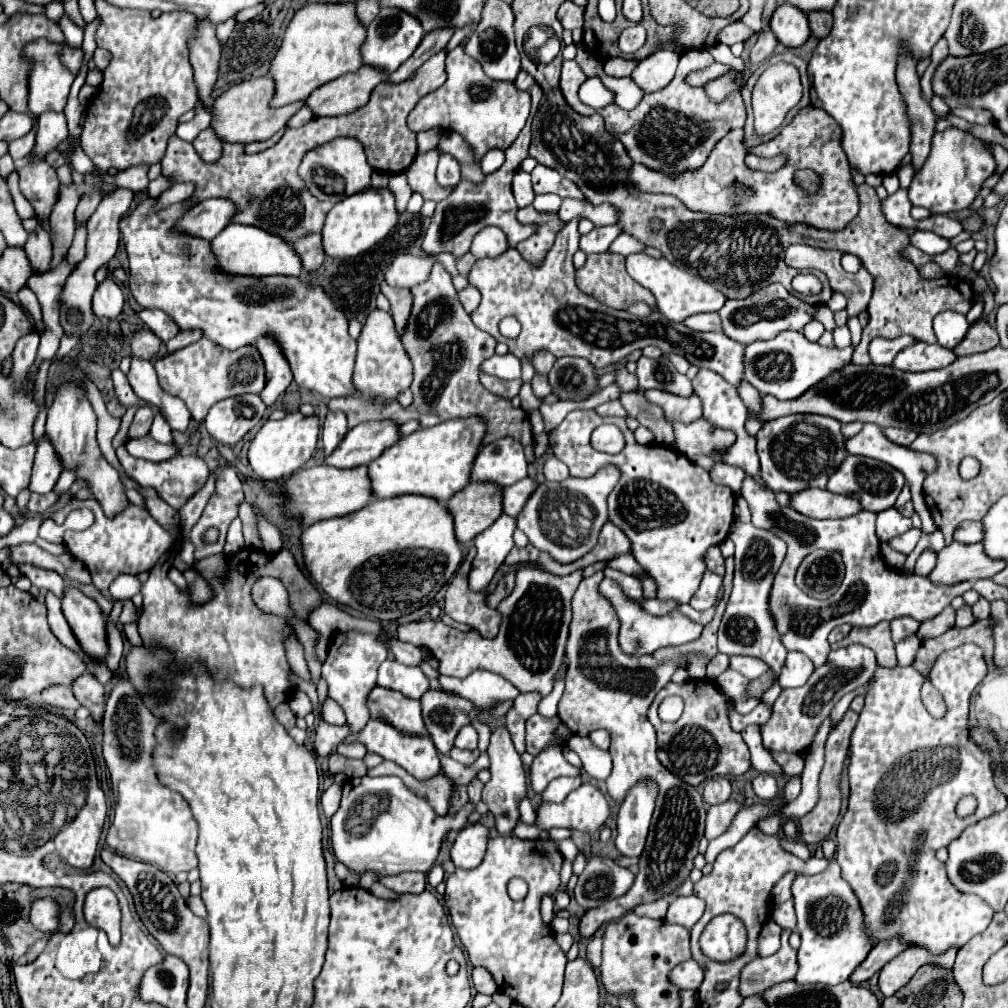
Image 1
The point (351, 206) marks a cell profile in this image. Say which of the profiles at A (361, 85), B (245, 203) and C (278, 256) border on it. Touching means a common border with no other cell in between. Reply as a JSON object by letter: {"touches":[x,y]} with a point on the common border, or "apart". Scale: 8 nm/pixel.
{"A":"apart","B":{"touches":[325,217]},"C":"apart"}

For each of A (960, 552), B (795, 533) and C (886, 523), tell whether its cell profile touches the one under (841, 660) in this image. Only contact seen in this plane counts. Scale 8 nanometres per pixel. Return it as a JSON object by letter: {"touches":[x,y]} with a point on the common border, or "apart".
{"A":"apart","B":{"touches":[825,661]},"C":"apart"}

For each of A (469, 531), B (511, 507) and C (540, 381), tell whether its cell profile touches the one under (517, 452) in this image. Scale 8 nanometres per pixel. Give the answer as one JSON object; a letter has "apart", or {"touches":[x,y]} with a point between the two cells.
{"A":{"touches":[488,481]},"B":{"touches":[515,482]},"C":"apart"}

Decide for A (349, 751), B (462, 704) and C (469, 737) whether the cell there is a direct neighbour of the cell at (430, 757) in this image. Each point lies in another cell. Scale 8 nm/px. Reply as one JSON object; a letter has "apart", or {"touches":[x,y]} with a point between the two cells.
{"A":{"touches":[360,743]},"B":{"touches":[434,744]},"C":"apart"}

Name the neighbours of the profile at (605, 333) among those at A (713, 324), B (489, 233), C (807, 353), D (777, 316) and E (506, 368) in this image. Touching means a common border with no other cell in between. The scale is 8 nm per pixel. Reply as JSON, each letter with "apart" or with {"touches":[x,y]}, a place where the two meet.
{"A":{"touches":[700,331]},"B":{"touches":[493,256]},"C":{"touches":[742,362]},"D":{"touches":[733,339]},"E":{"touches":[514,355]}}

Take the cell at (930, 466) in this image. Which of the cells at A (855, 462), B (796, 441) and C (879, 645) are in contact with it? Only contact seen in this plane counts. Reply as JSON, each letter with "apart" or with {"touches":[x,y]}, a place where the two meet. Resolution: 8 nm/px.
{"A":{"touches":[881,462]},"B":{"touches":[845,446]},"C":"apart"}

